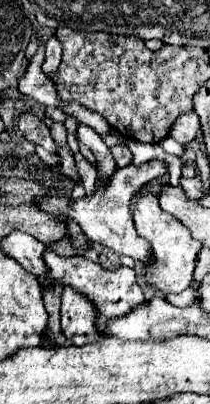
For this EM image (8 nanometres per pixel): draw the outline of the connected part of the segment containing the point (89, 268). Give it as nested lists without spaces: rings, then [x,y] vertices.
[[[45,251],[43,259],[45,259],[47,267],[49,267],[47,281],[51,285],[55,285],[57,281],[61,281],[63,285],[69,285],[69,287],[77,289],[79,293],[87,295],[97,305],[101,333],[107,331],[107,321],[123,317],[123,315],[131,313],[135,307],[139,307],[139,305],[143,305],[147,301],[133,269],[117,267],[115,271],[107,271],[99,263],[93,263],[93,261],[85,259],[85,257],[77,257],[77,255],[75,257],[61,257],[61,255],[53,253],[53,251]]]

